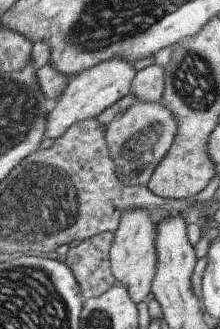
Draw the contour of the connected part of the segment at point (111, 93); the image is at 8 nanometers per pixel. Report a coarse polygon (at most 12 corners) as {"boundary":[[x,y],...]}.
{"boundary":[[114,59],[72,78],[45,138],[98,119],[130,95],[134,63]]}

